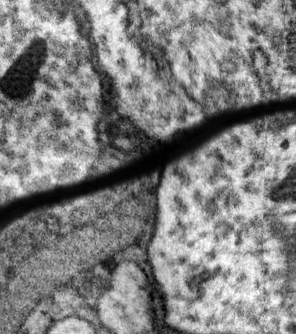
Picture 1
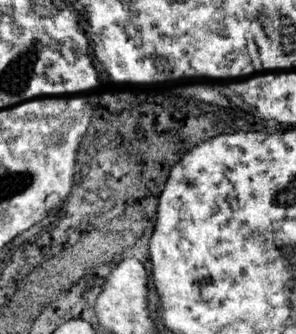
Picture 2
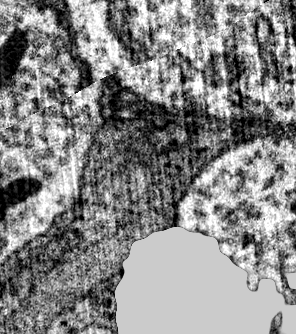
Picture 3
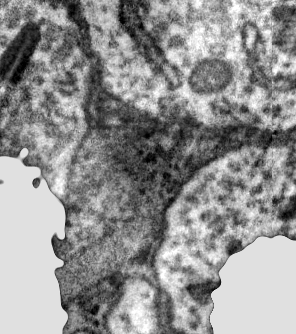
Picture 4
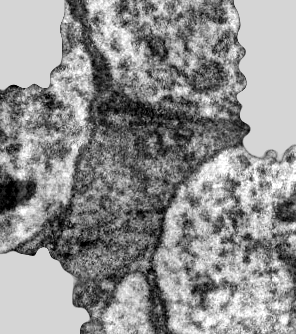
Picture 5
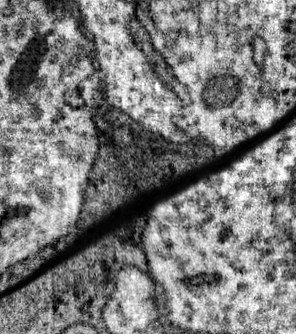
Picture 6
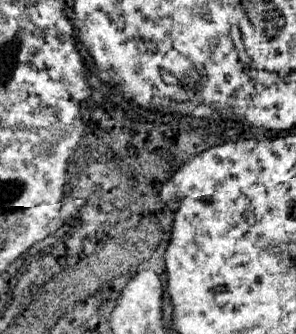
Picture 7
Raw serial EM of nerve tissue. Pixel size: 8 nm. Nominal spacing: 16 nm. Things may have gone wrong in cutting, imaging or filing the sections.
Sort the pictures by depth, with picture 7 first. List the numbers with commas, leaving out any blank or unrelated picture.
7, 2, 5, 1, 3, 4, 6

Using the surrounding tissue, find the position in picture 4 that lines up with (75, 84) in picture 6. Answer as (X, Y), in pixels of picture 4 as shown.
(66, 70)

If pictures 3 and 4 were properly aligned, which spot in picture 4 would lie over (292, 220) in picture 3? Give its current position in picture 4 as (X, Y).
(279, 227)

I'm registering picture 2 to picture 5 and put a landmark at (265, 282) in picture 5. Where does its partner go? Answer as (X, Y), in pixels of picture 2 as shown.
(263, 274)

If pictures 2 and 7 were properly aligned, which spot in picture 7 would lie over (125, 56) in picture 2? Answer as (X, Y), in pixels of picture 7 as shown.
(108, 39)

